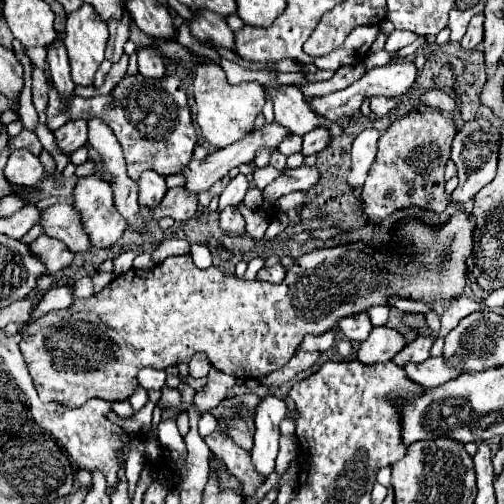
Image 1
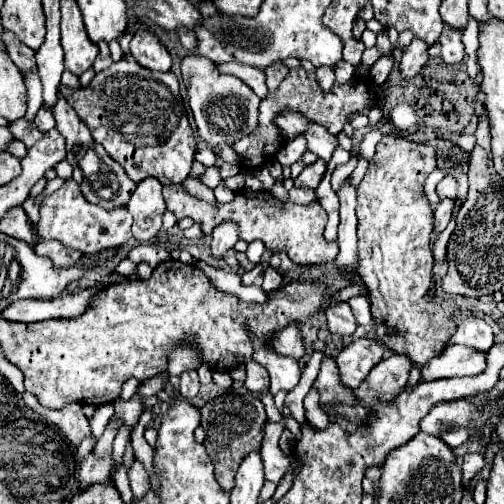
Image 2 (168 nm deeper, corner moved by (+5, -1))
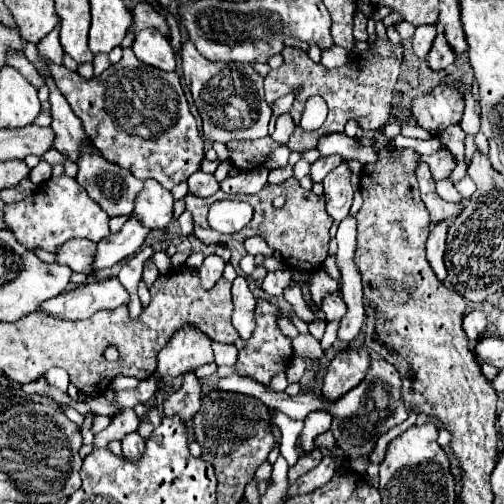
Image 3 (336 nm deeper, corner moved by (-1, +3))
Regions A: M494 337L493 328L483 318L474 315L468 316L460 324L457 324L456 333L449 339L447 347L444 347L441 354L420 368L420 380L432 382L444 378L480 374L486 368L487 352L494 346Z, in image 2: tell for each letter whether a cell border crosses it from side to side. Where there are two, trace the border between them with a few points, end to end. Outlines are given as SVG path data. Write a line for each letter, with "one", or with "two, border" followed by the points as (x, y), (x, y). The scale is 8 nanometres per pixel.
A: two, border (448, 344), (466, 345), (486, 354)

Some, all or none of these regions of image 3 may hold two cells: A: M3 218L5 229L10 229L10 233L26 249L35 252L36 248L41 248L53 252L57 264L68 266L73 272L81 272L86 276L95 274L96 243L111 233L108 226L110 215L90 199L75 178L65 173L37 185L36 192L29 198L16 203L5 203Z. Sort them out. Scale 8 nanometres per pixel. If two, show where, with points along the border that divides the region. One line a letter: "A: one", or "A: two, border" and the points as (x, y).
A: two, border (95, 244), (89, 239), (72, 238), (65, 241), (55, 253)

